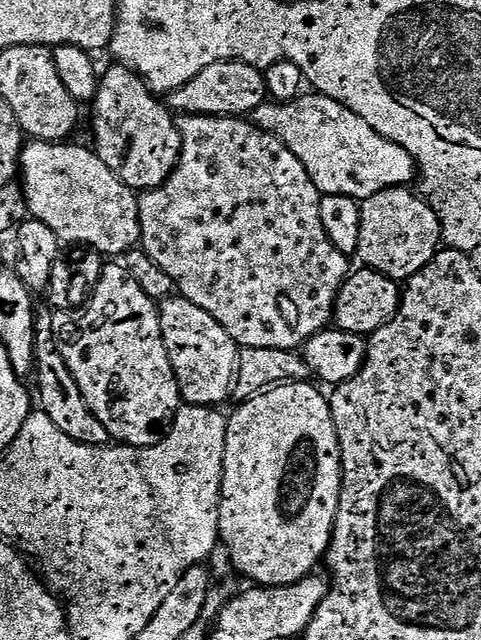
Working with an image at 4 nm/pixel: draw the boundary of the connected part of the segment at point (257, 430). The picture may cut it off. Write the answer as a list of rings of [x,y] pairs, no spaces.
[[[305,381],[302,383],[281,383],[279,387],[271,387],[269,391],[263,391],[260,395],[254,396],[253,399],[248,399],[245,403],[239,404],[235,409],[236,412],[231,412],[228,415],[228,436],[226,437],[226,453],[224,454],[224,476],[222,477],[222,485],[220,486],[220,539],[228,546],[228,551],[232,554],[232,563],[245,575],[246,578],[252,579],[253,584],[262,587],[288,587],[291,583],[296,583],[299,579],[306,579],[309,575],[313,574],[317,570],[316,567],[321,566],[322,560],[327,556],[328,546],[332,540],[332,530],[334,529],[334,521],[336,520],[336,514],[338,513],[338,505],[340,504],[340,489],[342,486],[342,476],[340,473],[340,442],[338,441],[338,433],[336,432],[336,426],[334,425],[334,417],[332,416],[332,404],[319,391],[319,386],[311,387],[311,382]]]

